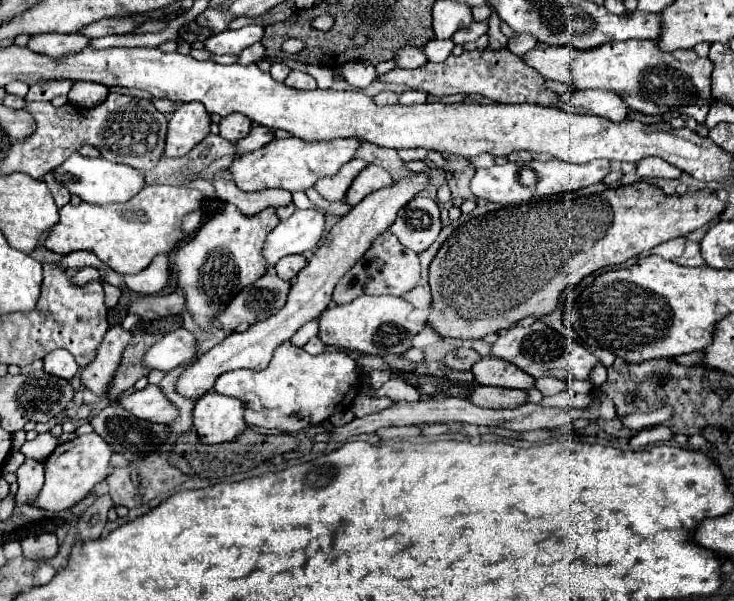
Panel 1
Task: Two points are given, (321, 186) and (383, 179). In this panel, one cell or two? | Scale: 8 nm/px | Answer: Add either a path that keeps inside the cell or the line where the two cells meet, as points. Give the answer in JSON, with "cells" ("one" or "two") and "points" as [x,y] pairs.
{"cells":"two","points":[[345,201],[346,192],[353,184],[354,178],[369,165]]}

